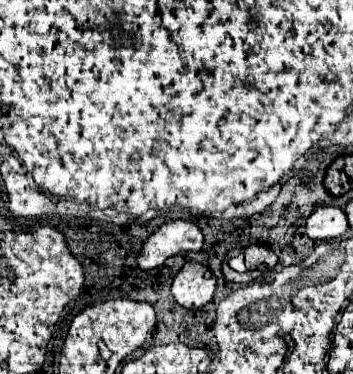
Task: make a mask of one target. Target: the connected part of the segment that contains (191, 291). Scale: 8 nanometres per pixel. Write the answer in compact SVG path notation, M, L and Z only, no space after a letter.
M188 261L172 281L172 295L184 309L196 311L212 301L216 277L212 271L196 261Z

